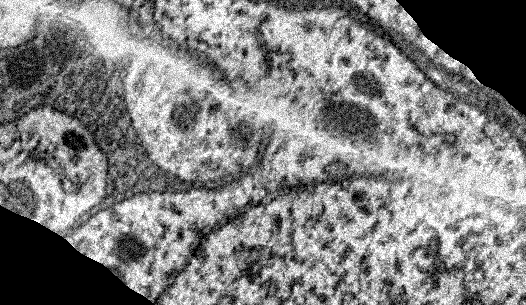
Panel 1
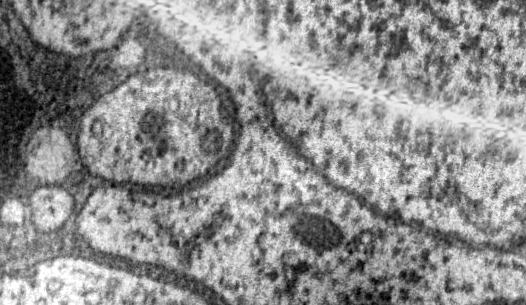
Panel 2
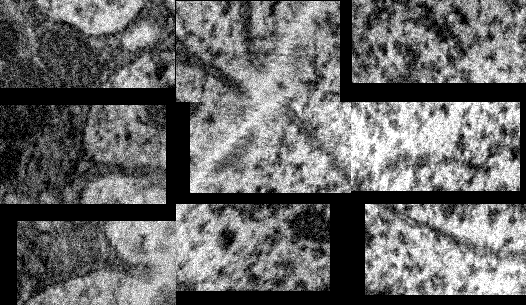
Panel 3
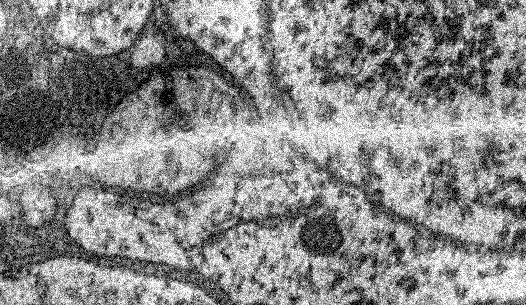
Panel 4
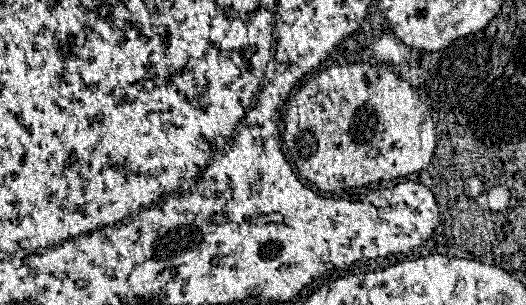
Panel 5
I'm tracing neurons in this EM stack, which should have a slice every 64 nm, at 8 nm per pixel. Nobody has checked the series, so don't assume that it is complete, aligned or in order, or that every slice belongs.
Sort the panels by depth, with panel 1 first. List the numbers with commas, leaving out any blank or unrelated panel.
1, 2, 4, 3, 5

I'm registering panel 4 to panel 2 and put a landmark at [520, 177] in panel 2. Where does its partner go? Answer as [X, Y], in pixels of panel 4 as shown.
[519, 175]

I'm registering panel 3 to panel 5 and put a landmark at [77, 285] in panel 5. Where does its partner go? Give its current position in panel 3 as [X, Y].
[444, 283]

